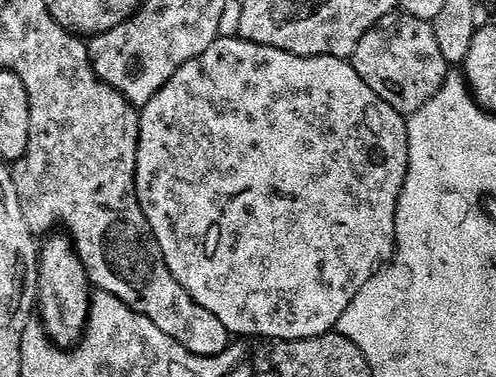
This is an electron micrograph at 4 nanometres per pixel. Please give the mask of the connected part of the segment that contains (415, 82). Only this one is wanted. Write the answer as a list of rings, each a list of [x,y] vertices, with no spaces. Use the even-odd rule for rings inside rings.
[[[385,16],[375,28],[364,34],[364,38],[360,38],[352,57],[356,74],[360,74],[360,78],[364,78],[384,102],[407,118],[437,94],[448,75],[448,65],[440,52],[434,29],[431,21],[415,16]]]

